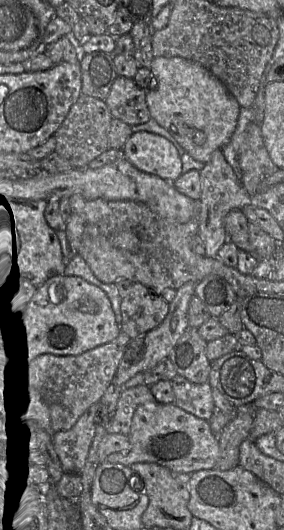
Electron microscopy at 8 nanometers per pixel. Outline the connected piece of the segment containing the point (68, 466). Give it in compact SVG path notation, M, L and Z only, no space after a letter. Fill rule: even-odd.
M98 404L90 406L67 431L53 432L53 447L64 473L80 474L95 435Z

